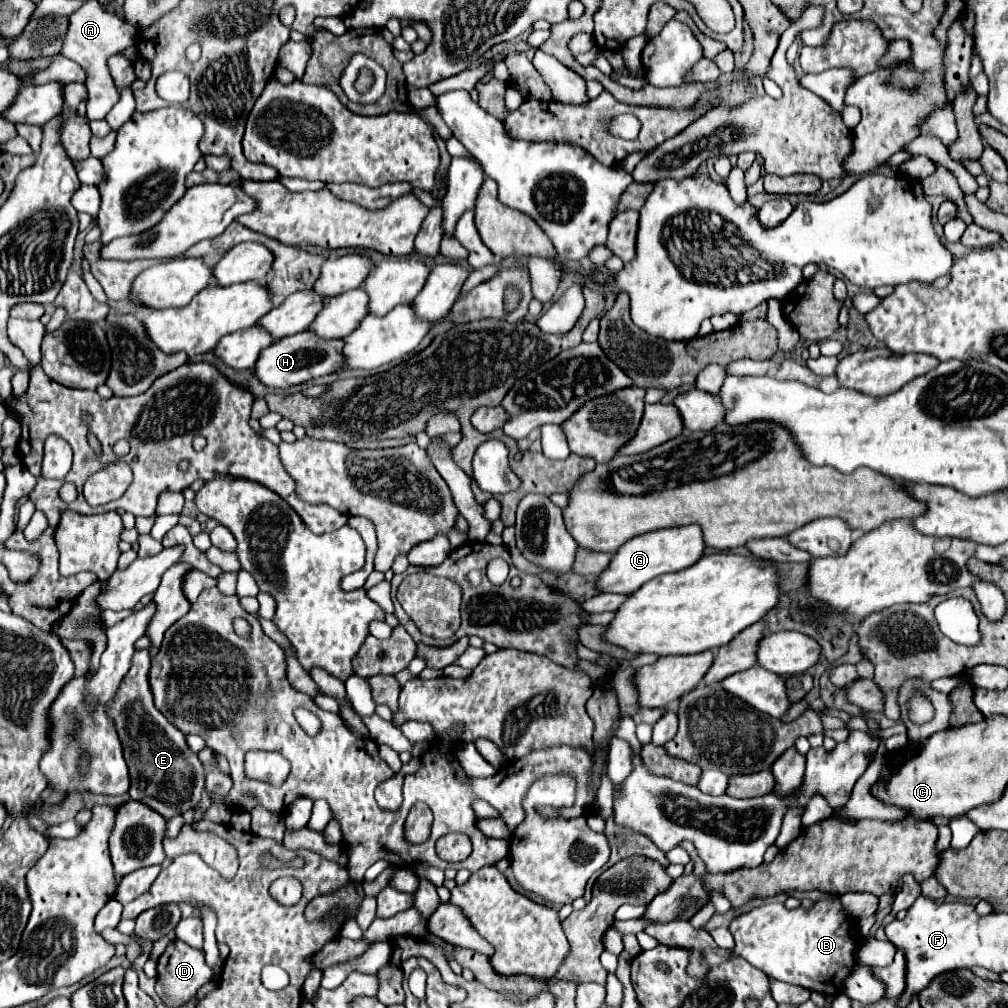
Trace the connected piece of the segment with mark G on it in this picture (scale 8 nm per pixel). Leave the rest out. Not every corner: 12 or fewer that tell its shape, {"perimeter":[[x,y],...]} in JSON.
{"perimeter":[[699,525],[643,533],[619,547],[595,587],[635,593],[691,567]]}

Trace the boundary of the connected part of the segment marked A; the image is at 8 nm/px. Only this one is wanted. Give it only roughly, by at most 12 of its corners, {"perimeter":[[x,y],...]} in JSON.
{"perimeter":[[87,1],[61,54],[87,71],[87,117],[119,101],[107,59],[135,47],[135,27]]}

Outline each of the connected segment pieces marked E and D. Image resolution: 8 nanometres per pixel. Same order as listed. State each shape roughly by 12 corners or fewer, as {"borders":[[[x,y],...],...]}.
{"borders":[[[147,649],[111,703],[131,799],[197,807],[203,767],[155,709]],[[173,939],[159,957],[157,993],[185,1005],[211,967],[201,949]]]}

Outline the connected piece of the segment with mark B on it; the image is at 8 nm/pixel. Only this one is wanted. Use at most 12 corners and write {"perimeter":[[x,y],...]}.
{"perimeter":[[839,899],[739,915],[733,951],[771,979],[839,995],[855,921]]}

